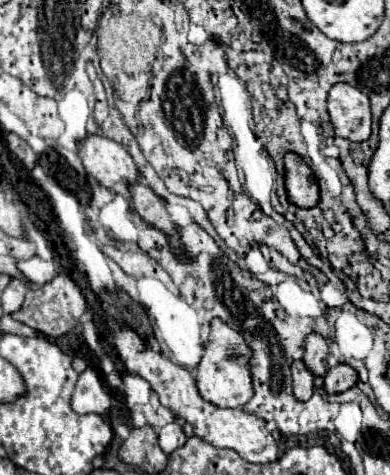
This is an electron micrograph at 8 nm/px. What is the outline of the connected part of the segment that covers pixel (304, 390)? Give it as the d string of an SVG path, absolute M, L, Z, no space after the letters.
M295 360L291 364L293 370L293 392L297 400L309 400L313 396L313 374L307 370L307 366L303 364L303 360Z

